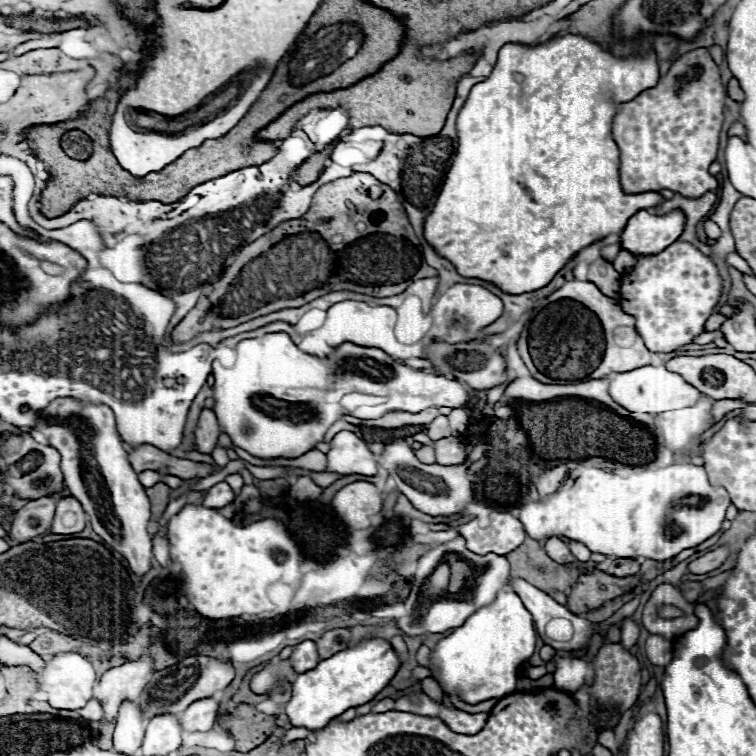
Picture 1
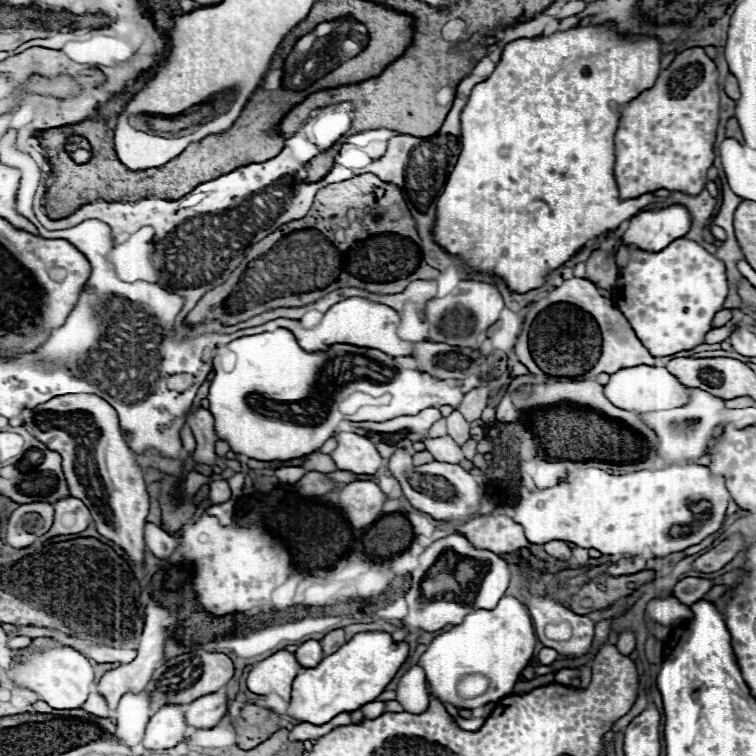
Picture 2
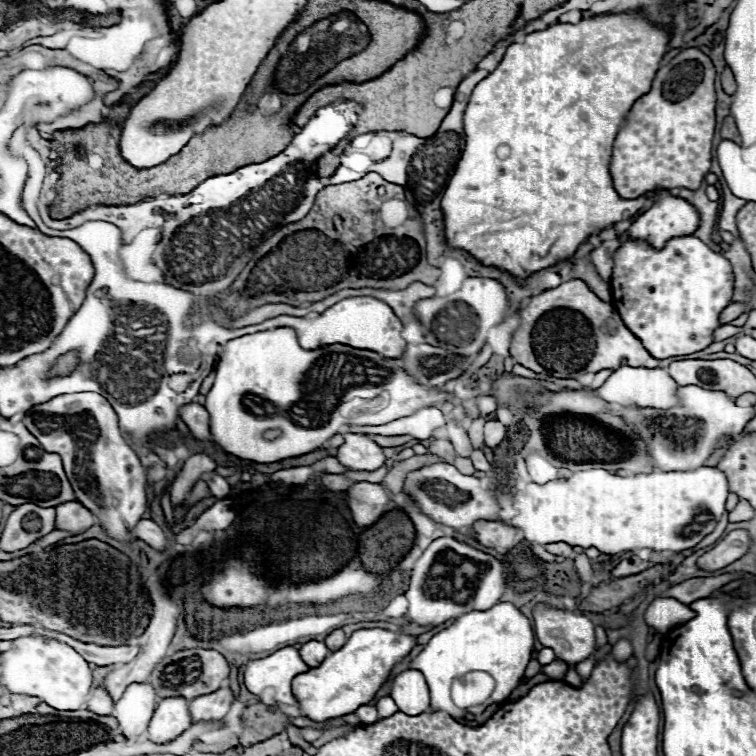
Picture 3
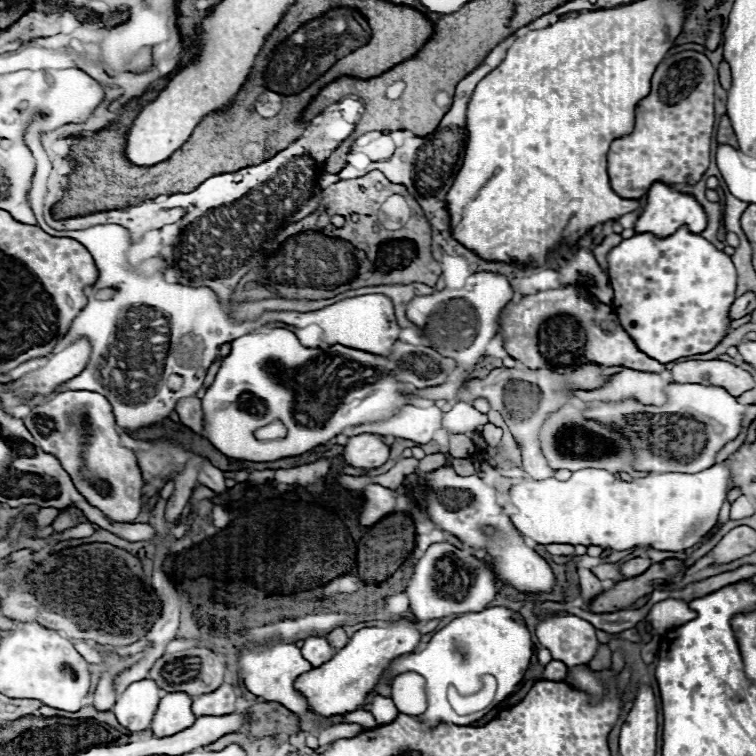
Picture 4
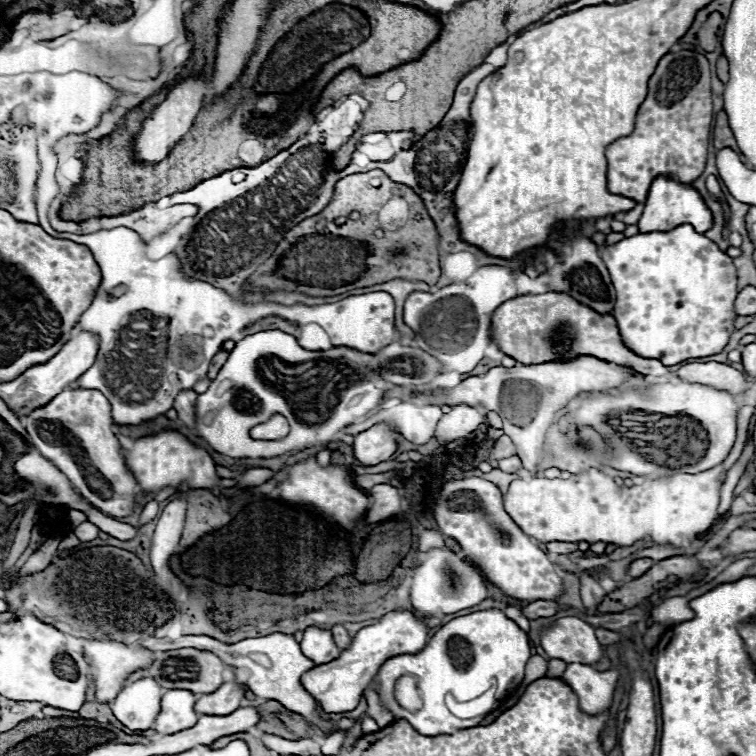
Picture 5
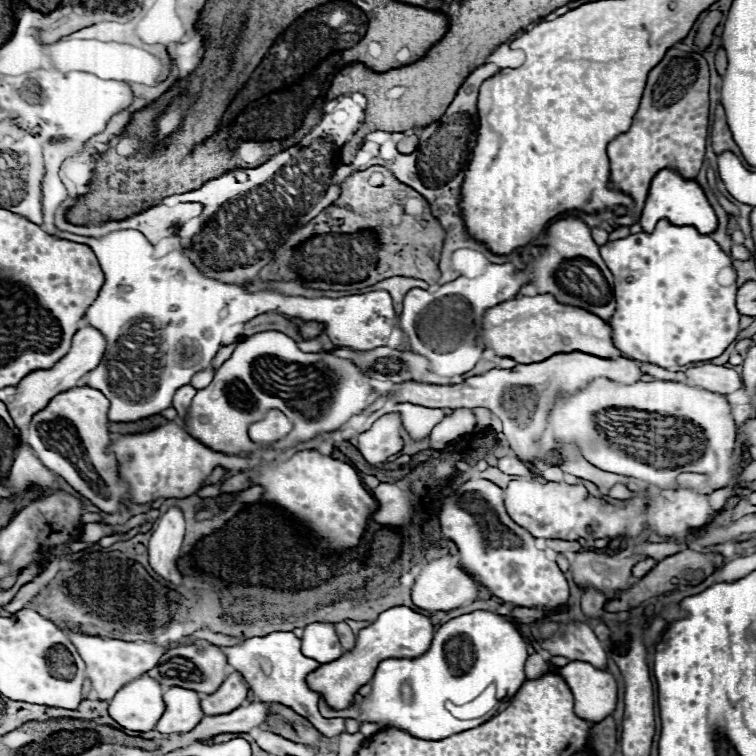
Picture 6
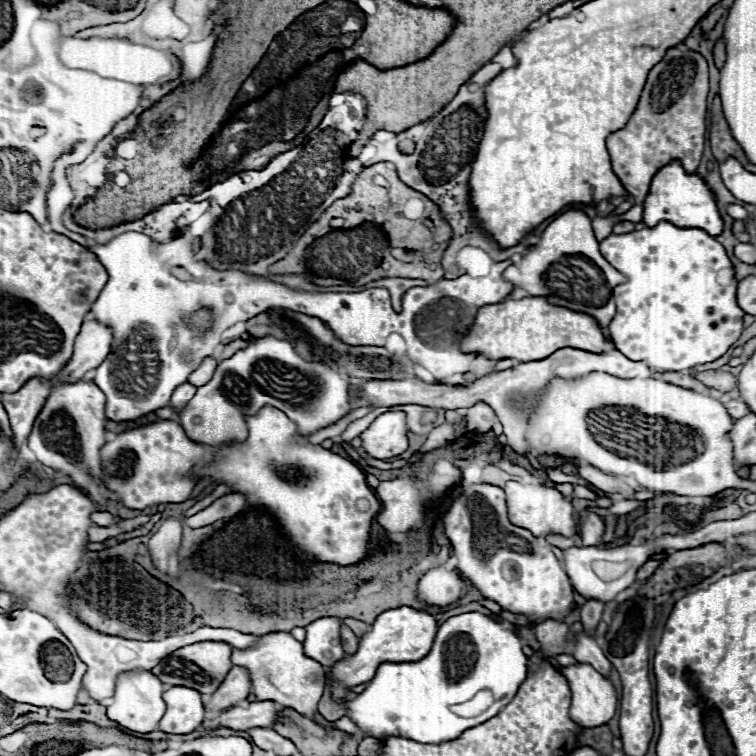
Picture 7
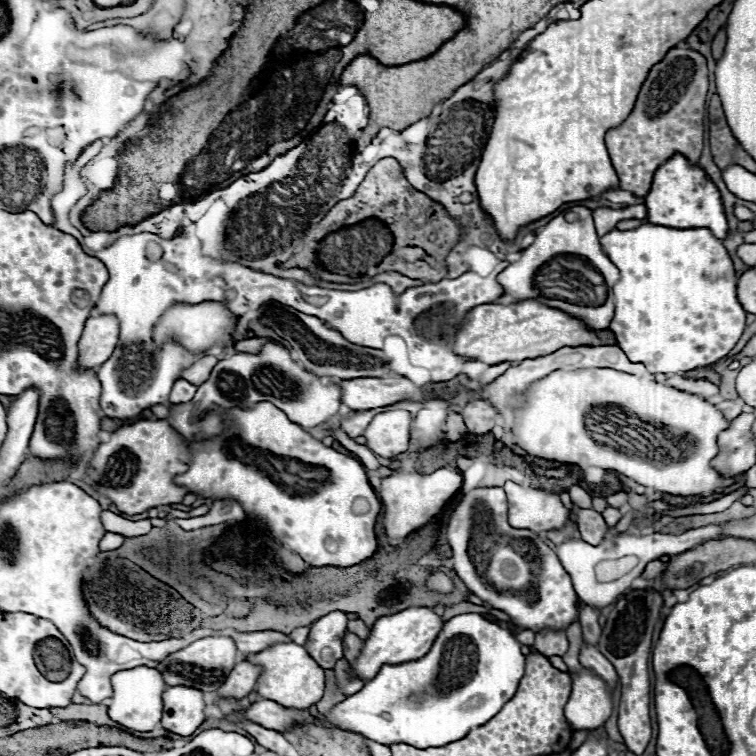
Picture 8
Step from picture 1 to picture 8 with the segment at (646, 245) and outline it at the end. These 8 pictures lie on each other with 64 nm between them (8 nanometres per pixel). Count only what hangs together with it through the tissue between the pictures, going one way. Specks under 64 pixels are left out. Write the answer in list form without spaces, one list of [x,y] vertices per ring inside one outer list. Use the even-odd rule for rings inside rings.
[[[680,154],[672,156],[662,164],[652,180],[652,188],[644,198],[650,224],[662,224],[672,228],[708,228],[716,238],[724,240],[728,236],[728,220],[722,208],[720,192],[706,172],[698,166],[690,166]]]

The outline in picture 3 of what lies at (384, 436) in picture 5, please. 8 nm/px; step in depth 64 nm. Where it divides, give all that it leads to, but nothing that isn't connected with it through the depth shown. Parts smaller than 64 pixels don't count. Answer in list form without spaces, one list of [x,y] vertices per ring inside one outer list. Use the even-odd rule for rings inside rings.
[[[342,434],[342,436],[344,444],[336,452],[336,458],[342,466],[358,472],[372,472],[386,462],[382,446],[378,446],[366,434]]]

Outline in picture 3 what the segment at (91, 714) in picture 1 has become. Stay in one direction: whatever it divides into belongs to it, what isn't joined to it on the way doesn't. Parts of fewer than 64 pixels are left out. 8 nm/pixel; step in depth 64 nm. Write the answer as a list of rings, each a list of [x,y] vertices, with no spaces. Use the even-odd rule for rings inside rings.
[[[96,688],[88,700],[88,710],[98,716],[110,716],[112,714],[112,698],[104,688]]]

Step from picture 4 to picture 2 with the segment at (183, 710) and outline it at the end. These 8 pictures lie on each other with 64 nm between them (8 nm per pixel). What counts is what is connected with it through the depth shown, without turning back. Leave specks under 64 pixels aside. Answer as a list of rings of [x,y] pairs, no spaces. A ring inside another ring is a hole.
[[[164,706],[150,718],[142,744],[148,750],[168,750],[182,742],[184,730],[186,720],[182,706]]]

